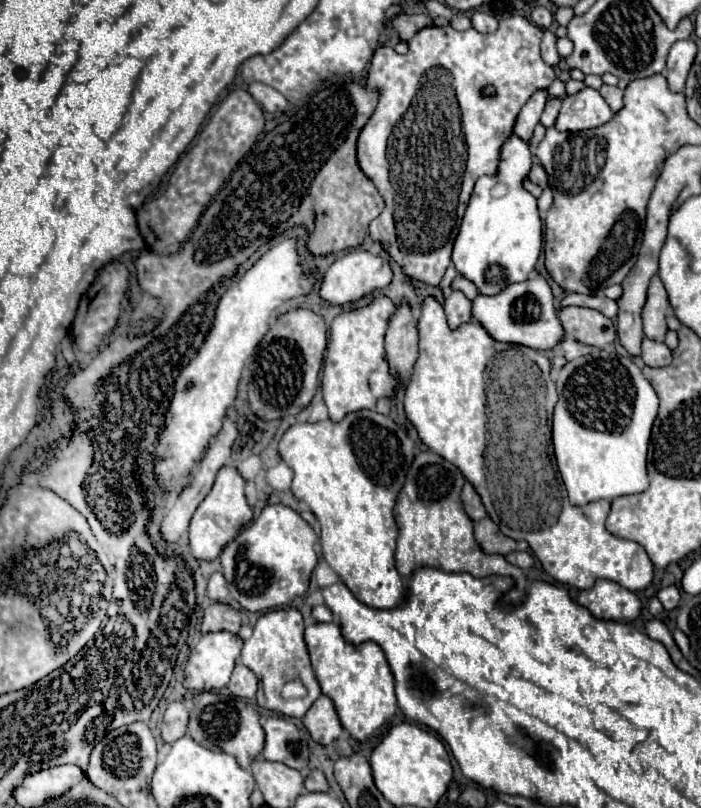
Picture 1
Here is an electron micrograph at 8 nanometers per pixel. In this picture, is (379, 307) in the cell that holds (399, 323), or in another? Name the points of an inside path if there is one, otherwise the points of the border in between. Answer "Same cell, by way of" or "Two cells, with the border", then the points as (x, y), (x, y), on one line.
Two cells, with the border (397, 305), (396, 311), (388, 322), (385, 335), (385, 349), (390, 370), (399, 376), (401, 383)

